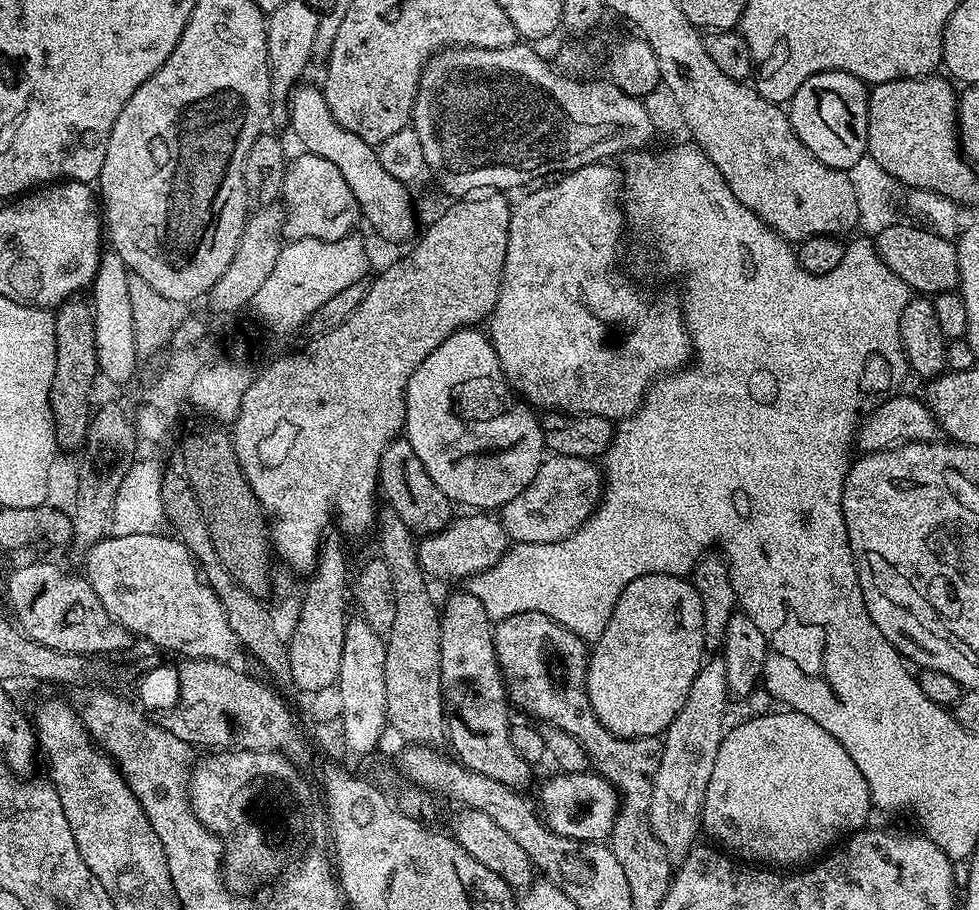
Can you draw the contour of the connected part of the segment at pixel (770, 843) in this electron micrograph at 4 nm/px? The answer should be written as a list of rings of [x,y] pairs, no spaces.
[[[773,710],[767,716],[753,715],[748,719],[752,720],[742,721],[737,728],[729,727],[724,733],[724,741],[718,746],[718,758],[714,758],[714,774],[710,774],[710,786],[706,786],[706,798],[704,799],[702,828],[705,833],[709,832],[714,839],[721,840],[721,842],[716,842],[723,845],[725,849],[733,848],[733,850],[728,850],[745,861],[763,862],[768,866],[779,866],[784,870],[792,870],[797,866],[811,865],[813,861],[823,857],[833,847],[831,844],[836,839],[839,841],[841,838],[863,829],[869,823],[868,815],[874,812],[874,805],[870,798],[870,790],[866,786],[866,778],[862,778],[862,770],[858,770],[858,766],[854,766],[854,758],[850,758],[850,754],[846,754],[842,742],[838,742],[838,738],[834,738],[834,734],[826,734],[826,730],[822,730],[822,726],[818,726],[818,722],[814,722],[814,718],[806,718],[806,714],[798,714],[791,710]]]

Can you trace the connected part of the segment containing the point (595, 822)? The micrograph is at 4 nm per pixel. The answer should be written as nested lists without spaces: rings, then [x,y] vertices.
[[[558,772],[540,788],[541,817],[552,832],[580,841],[605,841],[612,832],[619,812],[619,793],[595,772]]]

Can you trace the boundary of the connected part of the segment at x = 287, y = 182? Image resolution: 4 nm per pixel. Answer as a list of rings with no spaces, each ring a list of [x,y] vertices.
[[[301,151],[296,161],[289,163],[284,169],[284,181],[280,194],[284,222],[282,232],[289,241],[325,240],[338,242],[342,238],[353,235],[356,223],[361,223],[360,207],[346,186],[346,178],[342,178],[342,170],[334,166],[334,162],[326,162],[313,152]]]

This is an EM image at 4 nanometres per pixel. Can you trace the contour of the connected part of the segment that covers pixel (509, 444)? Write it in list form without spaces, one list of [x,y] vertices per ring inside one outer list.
[[[473,326],[462,328],[459,332],[450,334],[450,338],[446,338],[446,342],[442,342],[442,346],[438,346],[438,350],[434,350],[434,354],[427,356],[422,362],[422,366],[418,366],[418,370],[414,370],[404,395],[406,402],[404,422],[406,438],[410,442],[410,446],[414,446],[414,454],[420,459],[422,466],[426,466],[426,474],[430,474],[430,478],[434,478],[434,486],[438,486],[438,490],[442,490],[442,494],[446,494],[449,501],[455,502],[457,505],[459,505],[458,503],[465,504],[468,507],[465,509],[468,510],[499,510],[503,508],[506,502],[510,502],[510,498],[518,498],[518,494],[522,494],[522,490],[526,490],[526,486],[530,486],[534,474],[538,474],[540,464],[546,458],[544,429],[538,416],[536,420],[535,414],[537,415],[537,413],[509,388],[500,369],[492,341],[485,333],[483,336],[479,332],[480,330],[479,327]]]

